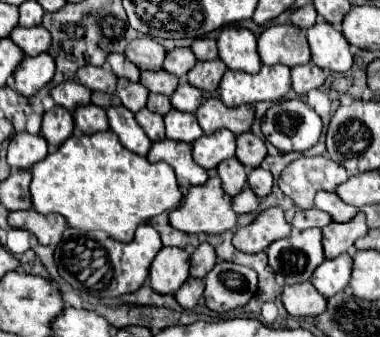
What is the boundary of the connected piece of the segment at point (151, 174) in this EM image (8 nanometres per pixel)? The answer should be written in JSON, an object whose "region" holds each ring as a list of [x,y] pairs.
{"region":[[[114,131],[102,133],[74,133],[68,137],[54,153],[44,157],[40,163],[32,167],[32,183],[30,183],[32,207],[46,215],[46,213],[60,213],[64,215],[66,223],[82,229],[82,231],[96,231],[102,229],[110,237],[128,243],[134,239],[134,231],[138,225],[148,223],[152,217],[172,211],[180,205],[182,193],[176,183],[176,175],[168,163],[150,163],[146,157],[140,157],[128,151]]]}

